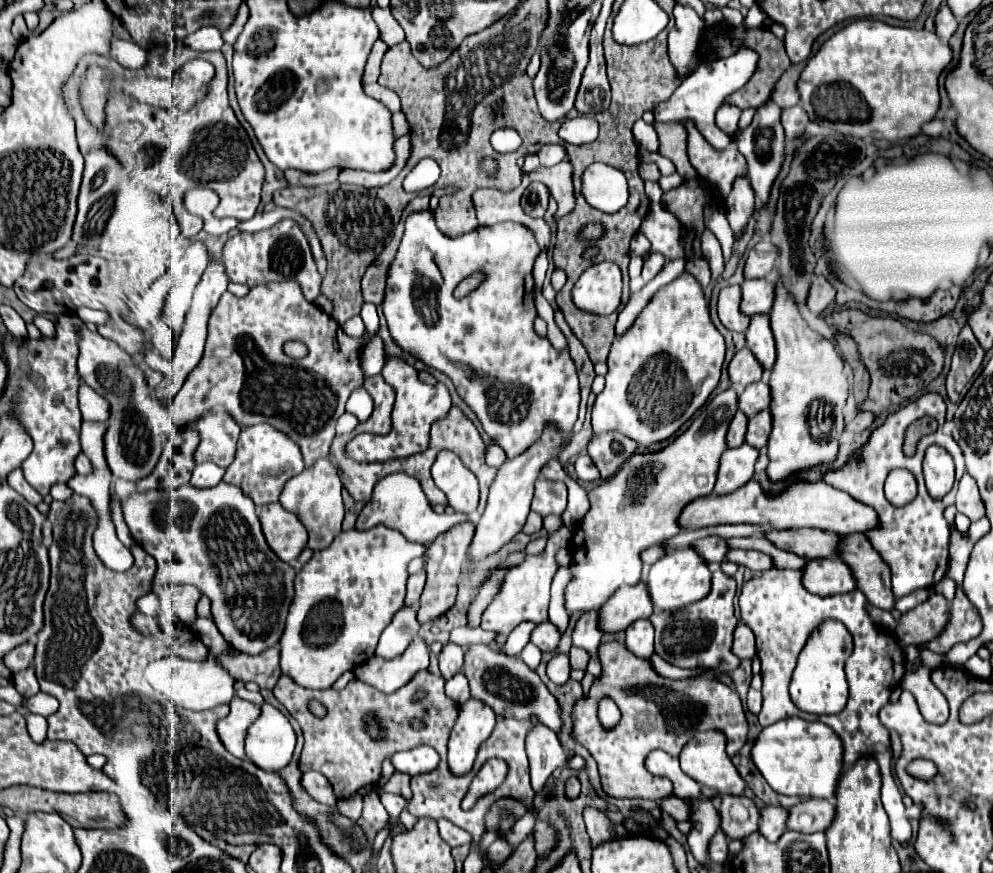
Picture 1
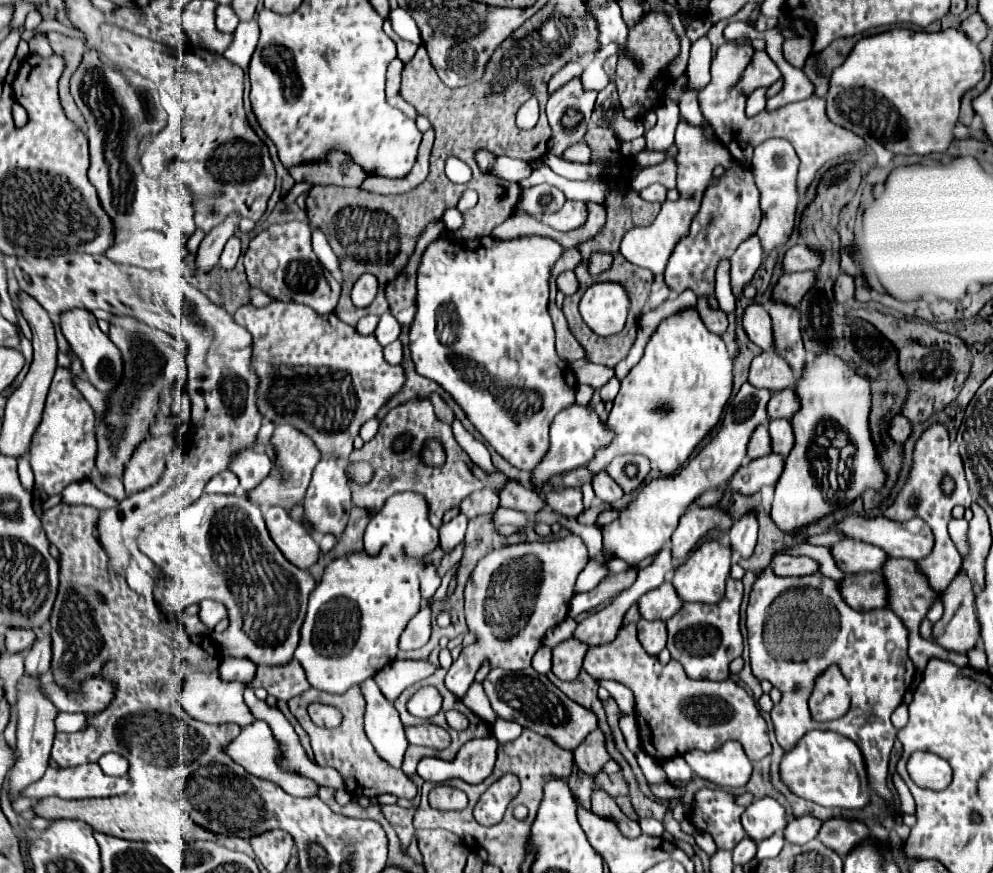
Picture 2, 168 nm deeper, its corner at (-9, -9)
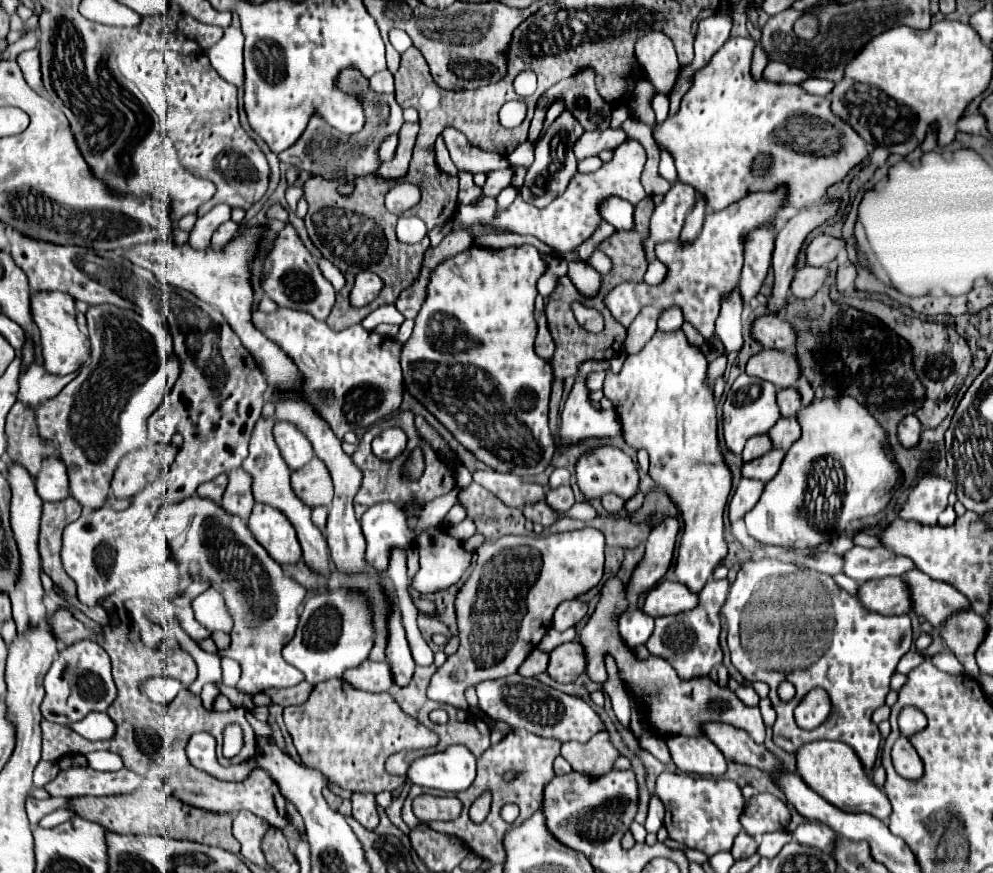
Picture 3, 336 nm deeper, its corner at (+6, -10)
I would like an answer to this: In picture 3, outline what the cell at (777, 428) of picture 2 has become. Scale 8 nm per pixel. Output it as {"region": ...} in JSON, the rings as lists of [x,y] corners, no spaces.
{"region":[[[797,416],[791,418],[779,418],[773,430],[769,430],[769,436],[773,438],[773,446],[781,450],[789,450],[789,446],[801,438],[801,426]]]}

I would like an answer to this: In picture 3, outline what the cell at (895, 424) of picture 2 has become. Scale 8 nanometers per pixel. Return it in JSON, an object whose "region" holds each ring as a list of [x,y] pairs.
{"region":[[[909,416],[899,426],[899,440],[901,440],[901,444],[905,448],[915,448],[919,444],[919,440],[921,440],[921,432],[923,432],[921,422],[915,416]]]}

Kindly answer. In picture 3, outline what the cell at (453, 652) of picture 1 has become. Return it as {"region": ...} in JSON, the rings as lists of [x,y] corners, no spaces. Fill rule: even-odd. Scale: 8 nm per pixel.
{"region":[[[581,528],[581,530],[573,530],[573,532],[561,532],[561,534],[551,534],[551,536],[541,536],[541,538],[531,538],[531,536],[503,536],[503,538],[499,538],[499,540],[495,540],[495,542],[485,542],[485,544],[483,544],[483,546],[481,546],[481,548],[477,548],[477,562],[475,562],[475,568],[473,568],[473,572],[471,572],[471,578],[469,578],[469,580],[467,580],[467,582],[465,582],[465,586],[463,586],[463,588],[461,588],[461,592],[459,592],[459,594],[457,594],[457,600],[455,600],[455,606],[457,606],[457,624],[459,624],[459,640],[461,640],[461,646],[459,646],[459,650],[457,650],[457,654],[453,654],[453,656],[449,656],[449,658],[447,658],[447,662],[445,662],[445,664],[443,664],[443,666],[441,666],[441,668],[437,668],[437,672],[435,672],[435,674],[433,674],[433,678],[431,678],[431,684],[429,684],[429,688],[427,688],[427,696],[429,696],[429,698],[431,698],[431,700],[435,700],[435,702],[441,702],[441,704],[451,704],[451,706],[455,706],[455,708],[467,708],[467,700],[465,700],[465,690],[467,690],[467,688],[469,688],[469,686],[475,686],[475,684],[479,684],[479,682],[485,682],[485,680],[497,680],[497,678],[505,678],[505,676],[511,676],[511,674],[515,674],[515,672],[517,672],[517,668],[519,668],[519,666],[521,666],[521,662],[523,662],[523,660],[525,660],[525,658],[527,658],[527,656],[529,656],[529,652],[531,652],[531,650],[533,650],[533,648],[535,648],[535,646],[537,646],[537,644],[539,644],[539,640],[541,640],[541,638],[543,638],[543,636],[545,636],[545,634],[547,634],[547,632],[549,632],[549,628],[551,628],[551,618],[553,618],[553,612],[555,612],[555,608],[557,608],[557,606],[559,606],[559,604],[561,604],[561,602],[565,602],[565,600],[573,600],[573,598],[579,598],[579,596],[581,596],[581,594],[585,594],[585,592],[587,592],[587,590],[591,590],[591,588],[593,588],[593,586],[597,586],[597,584],[599,584],[599,582],[601,582],[601,576],[603,576],[603,546],[605,546],[605,536],[603,536],[603,532],[601,532],[601,530],[597,530],[597,528]],[[501,580],[505,580],[505,586],[503,586],[503,584],[501,584]],[[497,584],[499,584],[499,586],[503,586],[503,594],[501,594],[501,596],[499,596],[499,592],[497,592],[497,590],[499,590],[499,588],[497,588]],[[519,592],[521,592],[521,594],[519,594]],[[519,596],[521,596],[521,600],[523,600],[523,602],[525,602],[525,616],[523,616],[523,620],[519,620]],[[483,614],[487,614],[487,616],[483,616]]]}

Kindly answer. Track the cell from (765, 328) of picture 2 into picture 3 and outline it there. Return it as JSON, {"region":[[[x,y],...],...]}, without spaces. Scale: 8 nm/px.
{"region":[[[773,314],[755,320],[753,336],[765,348],[777,348],[777,350],[793,348],[797,342],[797,330],[789,322],[781,320],[779,316],[773,316]]]}

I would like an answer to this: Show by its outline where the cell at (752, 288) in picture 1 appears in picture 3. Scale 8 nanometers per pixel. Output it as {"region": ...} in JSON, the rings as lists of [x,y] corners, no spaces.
{"region":[[[805,266],[805,268],[797,270],[797,274],[795,274],[795,278],[791,282],[791,294],[795,298],[813,298],[817,294],[817,290],[825,284],[827,278],[829,278],[829,270]]]}

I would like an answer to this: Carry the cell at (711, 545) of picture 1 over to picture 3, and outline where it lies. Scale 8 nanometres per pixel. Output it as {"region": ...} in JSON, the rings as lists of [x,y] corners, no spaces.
{"region":[[[741,478],[731,504],[729,504],[729,516],[731,520],[739,520],[745,512],[751,510],[751,506],[757,504],[757,500],[761,498],[763,492],[763,484],[761,480],[753,480],[753,478]]]}

